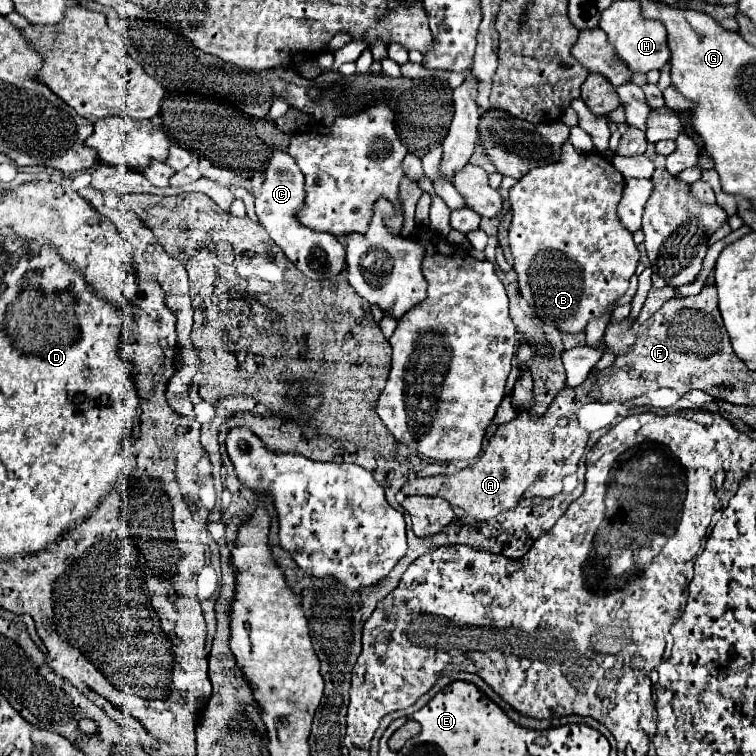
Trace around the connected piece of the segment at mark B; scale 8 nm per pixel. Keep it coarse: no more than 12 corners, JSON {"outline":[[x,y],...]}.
{"outline":[[603,153],[509,189],[519,293],[585,333],[639,263]]}

